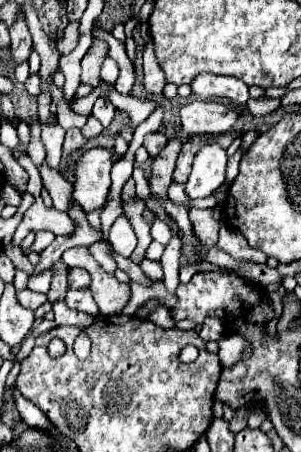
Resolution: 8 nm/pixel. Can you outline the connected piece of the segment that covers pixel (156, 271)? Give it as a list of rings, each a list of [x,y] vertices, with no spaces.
[[[144,259],[144,261],[140,263],[140,269],[144,271],[144,275],[146,275],[150,281],[160,281],[160,279],[162,279],[162,265],[156,263],[156,261]]]

